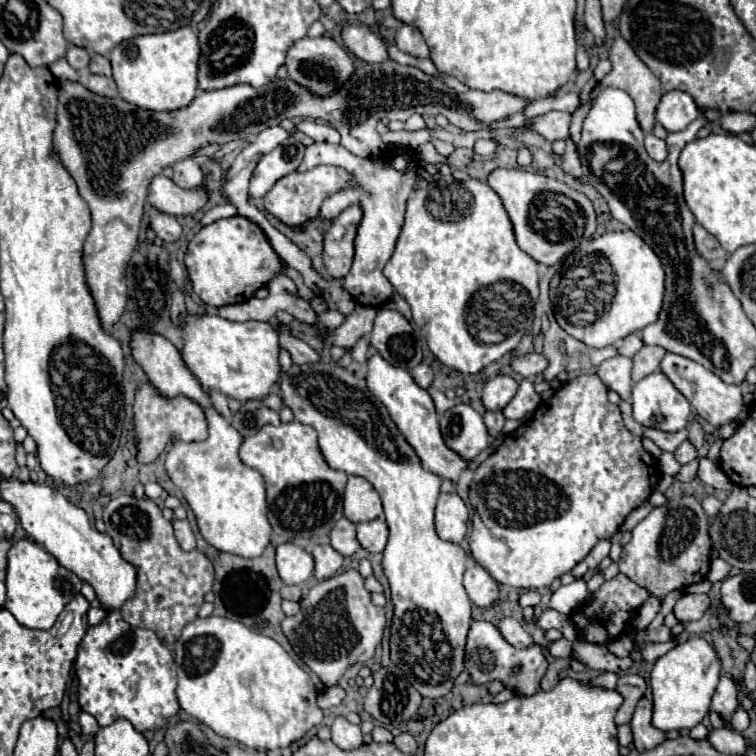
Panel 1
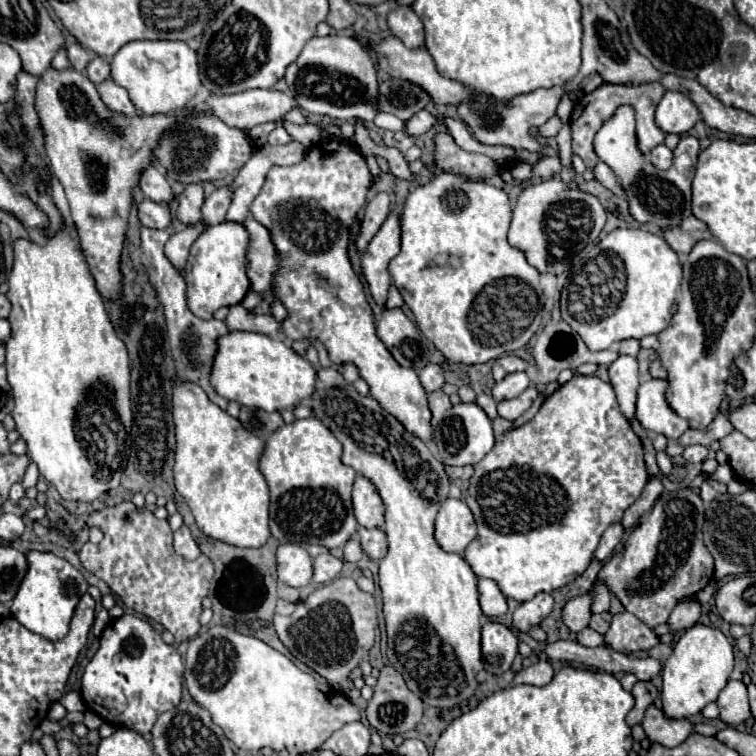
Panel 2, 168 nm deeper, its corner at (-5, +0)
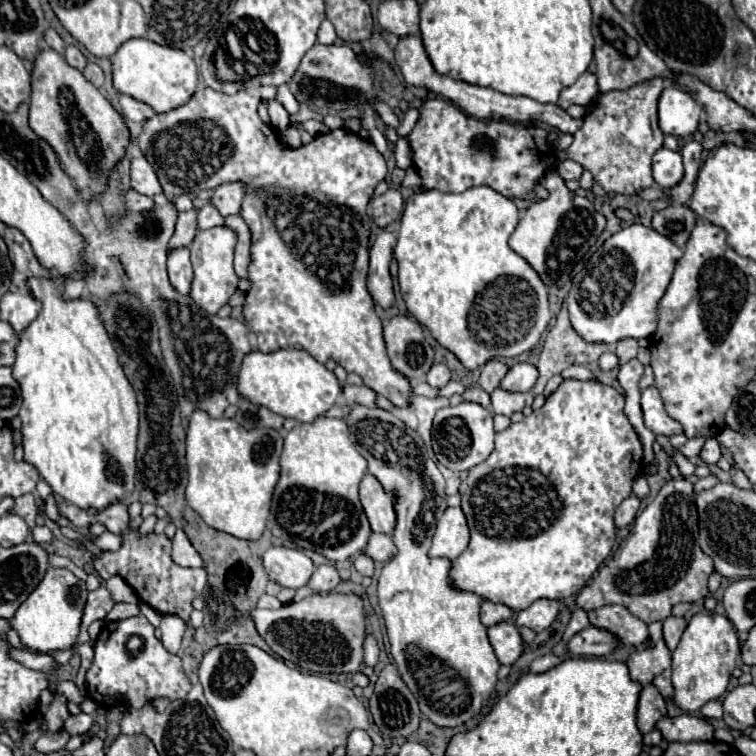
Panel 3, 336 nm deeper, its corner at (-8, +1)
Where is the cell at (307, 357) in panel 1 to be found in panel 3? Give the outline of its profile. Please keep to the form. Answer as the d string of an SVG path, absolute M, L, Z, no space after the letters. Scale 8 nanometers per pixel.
M344 386L342 394L348 400L348 404L362 404L368 408L376 406L376 392L368 386Z

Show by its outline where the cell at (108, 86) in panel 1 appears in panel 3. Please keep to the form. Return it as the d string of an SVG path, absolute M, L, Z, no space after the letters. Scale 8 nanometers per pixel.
M124 94L120 96L120 110L122 110L122 116L126 116L134 122L144 122L144 120L148 120L156 114L148 104L138 102L138 100L134 100L130 96L124 96Z

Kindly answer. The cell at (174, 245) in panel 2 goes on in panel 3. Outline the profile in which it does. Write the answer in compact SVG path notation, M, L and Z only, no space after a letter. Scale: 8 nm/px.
M188 248L174 250L168 256L168 276L170 276L170 284L180 294L188 294L190 292L190 284L192 284L192 264L190 264L190 250Z

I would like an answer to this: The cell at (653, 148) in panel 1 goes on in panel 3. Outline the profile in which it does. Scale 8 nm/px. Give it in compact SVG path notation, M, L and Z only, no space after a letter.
M660 148L652 160L652 172L654 172L654 180L660 188L674 188L684 176L680 152Z

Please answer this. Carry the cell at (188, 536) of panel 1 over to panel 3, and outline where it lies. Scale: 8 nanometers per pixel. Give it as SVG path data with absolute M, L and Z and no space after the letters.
M178 530L172 540L172 560L184 568L200 568L202 566L202 558L194 550L190 540L186 538L184 530Z

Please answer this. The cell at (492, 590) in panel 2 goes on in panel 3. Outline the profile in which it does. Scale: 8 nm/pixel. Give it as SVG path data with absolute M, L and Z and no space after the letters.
M484 600L480 606L480 620L484 626L494 626L494 624L510 620L510 618L512 618L512 610L504 604L494 604L494 602Z

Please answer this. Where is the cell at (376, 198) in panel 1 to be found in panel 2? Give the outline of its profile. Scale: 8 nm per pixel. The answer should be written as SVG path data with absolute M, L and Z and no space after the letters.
M391 211L377 231L377 235L367 245L367 251L361 259L361 275L367 281L369 293L377 305L385 305L391 277L387 271L389 261L399 253L401 245L401 217L397 211Z

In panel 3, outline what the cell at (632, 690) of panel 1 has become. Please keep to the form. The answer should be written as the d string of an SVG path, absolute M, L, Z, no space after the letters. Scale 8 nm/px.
M648 684L640 692L640 704L638 704L638 728L642 734L652 732L656 728L656 722L666 716L666 700L660 696L660 692Z

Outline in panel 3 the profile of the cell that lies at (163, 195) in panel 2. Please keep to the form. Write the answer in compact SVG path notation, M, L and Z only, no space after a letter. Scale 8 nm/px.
M132 158L130 162L130 186L146 196L158 196L162 194L162 186L152 170L152 166L146 162L146 158Z

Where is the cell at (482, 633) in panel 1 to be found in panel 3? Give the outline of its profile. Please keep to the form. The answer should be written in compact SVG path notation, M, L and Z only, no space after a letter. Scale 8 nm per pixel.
M500 622L488 628L490 644L500 660L500 664L514 664L522 654L522 638L512 622Z

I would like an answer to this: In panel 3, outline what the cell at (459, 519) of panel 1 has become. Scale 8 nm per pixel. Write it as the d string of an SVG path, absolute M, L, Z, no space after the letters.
M446 508L438 520L438 528L428 550L430 558L456 560L468 546L470 532L462 508Z

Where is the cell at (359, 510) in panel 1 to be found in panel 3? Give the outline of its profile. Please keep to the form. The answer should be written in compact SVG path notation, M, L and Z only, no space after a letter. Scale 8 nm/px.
M364 474L360 482L360 500L372 530L392 534L396 528L396 496L386 492L372 474Z

